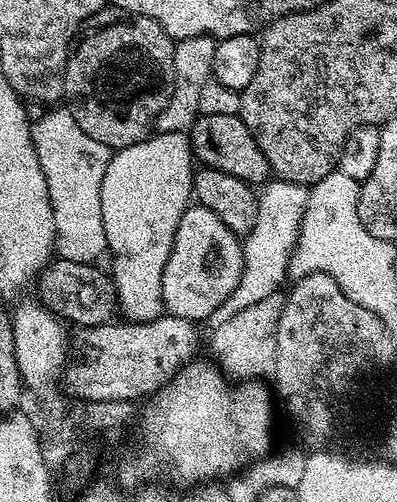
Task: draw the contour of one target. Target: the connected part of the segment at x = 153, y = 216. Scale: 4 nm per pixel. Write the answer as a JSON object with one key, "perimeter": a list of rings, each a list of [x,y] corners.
{"perimeter":[[[158,131],[142,139],[135,147],[124,147],[111,154],[102,186],[104,233],[109,254],[115,255],[112,274],[118,290],[118,306],[131,323],[147,323],[163,314],[164,265],[168,265],[168,257],[172,253],[176,225],[180,225],[180,217],[184,217],[192,203],[195,170],[190,137],[185,131]]]}

